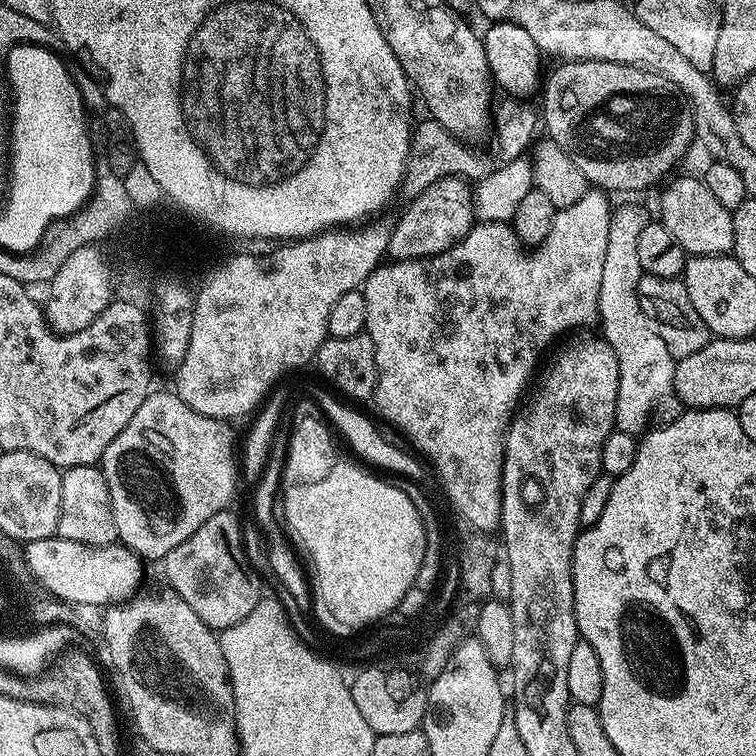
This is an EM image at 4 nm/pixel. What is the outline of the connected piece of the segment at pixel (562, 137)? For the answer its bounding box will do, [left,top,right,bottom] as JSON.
[542,60,696,194]

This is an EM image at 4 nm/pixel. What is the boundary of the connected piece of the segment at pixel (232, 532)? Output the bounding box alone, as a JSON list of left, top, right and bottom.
[162,510,262,630]

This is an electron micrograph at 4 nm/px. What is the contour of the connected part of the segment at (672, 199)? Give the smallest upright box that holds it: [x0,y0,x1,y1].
[658,175,734,256]

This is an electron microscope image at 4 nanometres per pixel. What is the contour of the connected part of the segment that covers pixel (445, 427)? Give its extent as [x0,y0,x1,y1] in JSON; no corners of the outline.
[362,190,614,534]

